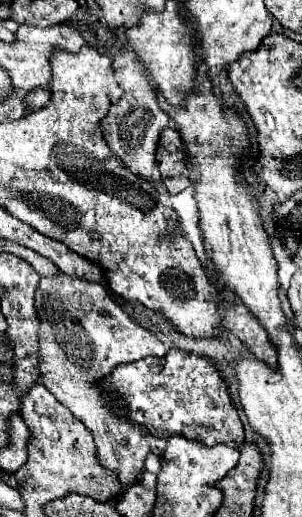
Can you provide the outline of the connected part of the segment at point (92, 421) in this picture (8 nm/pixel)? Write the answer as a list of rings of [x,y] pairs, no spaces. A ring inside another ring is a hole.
[[[65,274],[57,278],[41,278],[35,292],[35,308],[41,320],[39,370],[43,384],[93,432],[101,464],[117,472],[123,486],[135,484],[143,474],[149,444],[137,424],[113,414],[105,394],[95,390],[93,384],[105,374],[111,374],[119,364],[147,356],[163,358],[167,348],[155,334],[139,326],[99,284],[69,278]]]

